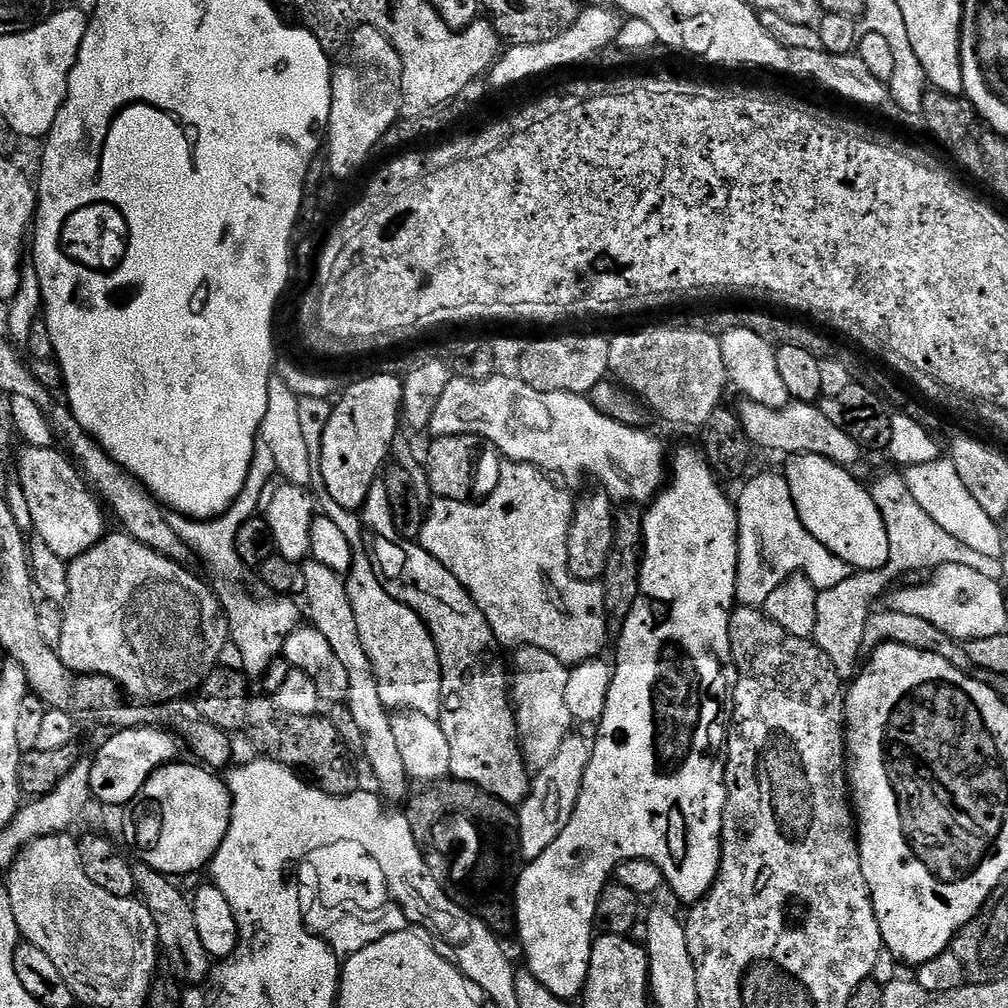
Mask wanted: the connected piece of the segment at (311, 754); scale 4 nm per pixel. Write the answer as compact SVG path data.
M290 714L282 718L288 726L280 734L278 750L267 759L276 760L282 766L291 768L297 776L308 781L313 788L320 788L331 796L352 796L361 791L360 776L356 773L357 761L347 752L342 738L324 714Z

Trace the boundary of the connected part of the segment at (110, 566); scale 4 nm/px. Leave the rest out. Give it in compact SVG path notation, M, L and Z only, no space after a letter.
M123 530L115 531L109 531L101 536L100 541L94 546L90 546L90 550L86 550L81 556L76 556L68 564L70 594L68 595L67 605L63 609L64 621L62 622L62 634L58 645L60 661L74 674L109 676L114 683L120 685L121 689L133 701L145 704L179 701L184 698L187 692L192 694L199 689L204 677L217 667L216 659L223 654L224 647L226 649L229 647L228 620L224 617L224 605L221 597L219 595L216 597L194 573L187 572L183 563L172 560L168 556L163 556L161 552L155 552L153 548L147 548L146 545L138 542L133 536L129 536Z

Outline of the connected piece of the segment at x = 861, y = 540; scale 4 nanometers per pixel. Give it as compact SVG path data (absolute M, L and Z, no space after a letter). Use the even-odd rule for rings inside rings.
M801 452L787 457L788 460L782 469L782 475L790 486L790 494L794 498L794 506L798 510L798 518L802 518L802 526L830 550L842 562L846 562L857 573L878 571L887 564L890 558L890 538L887 537L887 526L879 512L878 506L871 491L860 485L860 480L855 476L855 471L849 470L845 465L832 462L822 454Z

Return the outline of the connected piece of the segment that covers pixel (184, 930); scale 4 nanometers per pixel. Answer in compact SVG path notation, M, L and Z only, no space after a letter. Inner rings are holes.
M139 862L133 863L132 869L139 899L143 900L154 918L154 926L158 930L163 955L165 952L172 959L173 966L177 968L175 971L185 985L203 984L214 967L214 960L209 956L206 946L202 946L198 926L194 923L191 899L187 895L184 897L184 892L176 885L179 883L175 879L164 876L158 870Z

